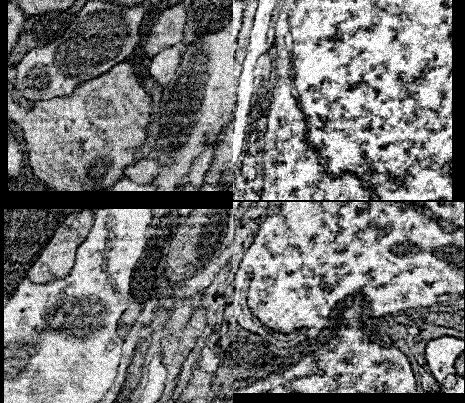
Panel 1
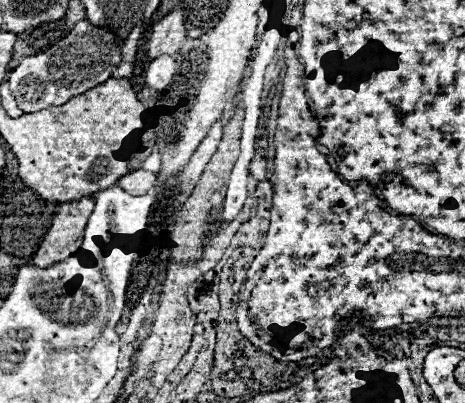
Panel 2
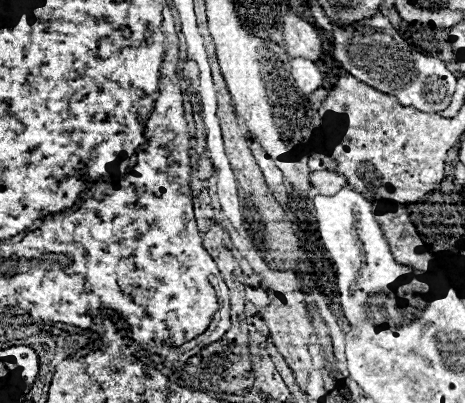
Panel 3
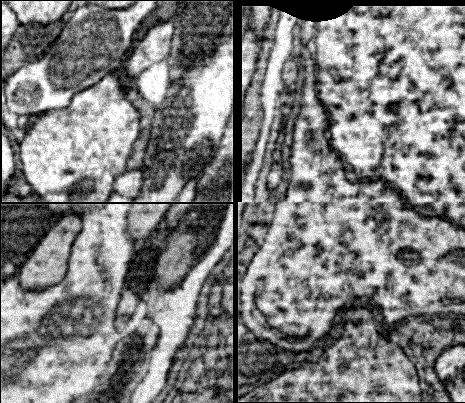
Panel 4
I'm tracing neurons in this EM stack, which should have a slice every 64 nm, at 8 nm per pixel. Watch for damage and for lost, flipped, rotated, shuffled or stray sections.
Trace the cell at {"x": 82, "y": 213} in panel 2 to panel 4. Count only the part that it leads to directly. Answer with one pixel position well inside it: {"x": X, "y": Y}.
{"x": 47, "y": 266}

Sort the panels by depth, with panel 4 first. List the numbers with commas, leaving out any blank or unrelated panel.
4, 1, 3, 2

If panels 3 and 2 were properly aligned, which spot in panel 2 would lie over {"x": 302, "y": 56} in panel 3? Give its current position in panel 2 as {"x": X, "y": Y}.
{"x": 162, "y": 56}

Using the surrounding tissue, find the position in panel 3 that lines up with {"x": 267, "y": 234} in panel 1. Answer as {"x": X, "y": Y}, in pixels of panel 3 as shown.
{"x": 195, "y": 244}

